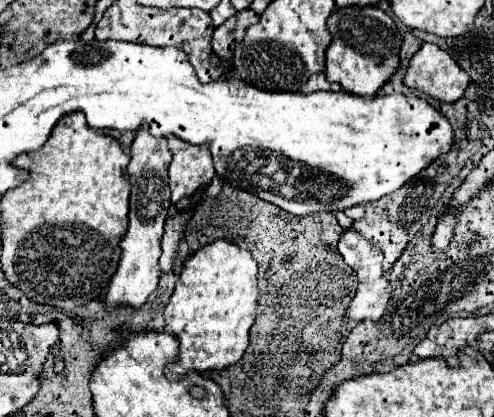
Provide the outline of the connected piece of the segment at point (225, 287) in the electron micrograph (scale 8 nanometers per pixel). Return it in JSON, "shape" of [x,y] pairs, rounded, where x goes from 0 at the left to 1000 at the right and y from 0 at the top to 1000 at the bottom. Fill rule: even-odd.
{"shape":[[[437,578],[405,592],[385,621],[377,621],[356,693],[344,712],[344,727],[332,741],[336,794],[352,799],[364,818],[364,856],[344,875],[344,904],[372,904],[385,885],[409,894],[425,885],[457,885],[478,871],[506,823],[506,784],[518,770],[522,741],[522,635],[514,616],[474,588],[470,578]]]}

